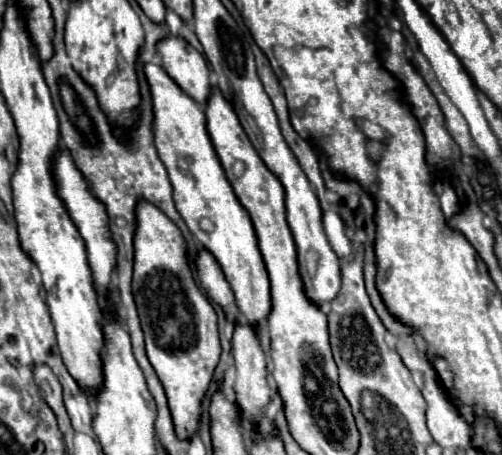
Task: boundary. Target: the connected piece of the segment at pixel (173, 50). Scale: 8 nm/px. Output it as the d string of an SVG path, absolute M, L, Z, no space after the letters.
M169 35L157 43L157 51L163 59L163 69L171 79L195 101L205 103L211 89L209 69L203 55L191 47L183 37Z

